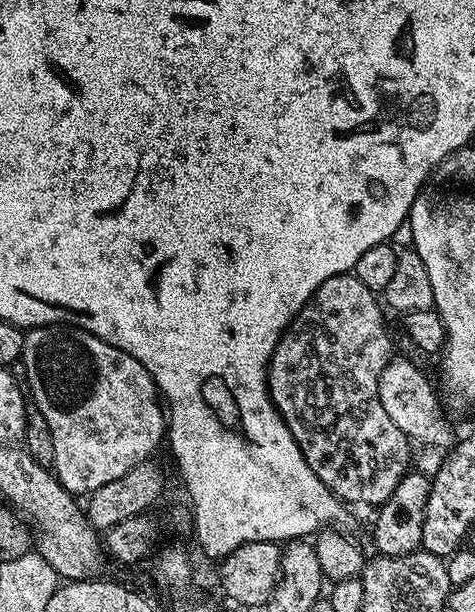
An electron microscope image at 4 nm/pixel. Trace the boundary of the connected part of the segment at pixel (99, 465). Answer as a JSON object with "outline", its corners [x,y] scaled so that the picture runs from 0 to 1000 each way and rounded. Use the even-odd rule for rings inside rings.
{"outline":[[[143,531],[65,534],[46,556],[42,588],[57,598],[59,645],[93,678],[116,727],[109,768],[126,792],[158,812],[187,812],[211,792],[261,779],[269,766],[288,757],[309,755],[333,729],[343,729],[354,704],[354,685],[337,657],[337,641],[324,631],[324,618],[269,577],[227,564],[200,547],[181,551],[181,541]],[[131,551],[156,551],[156,560],[126,564]]]}

